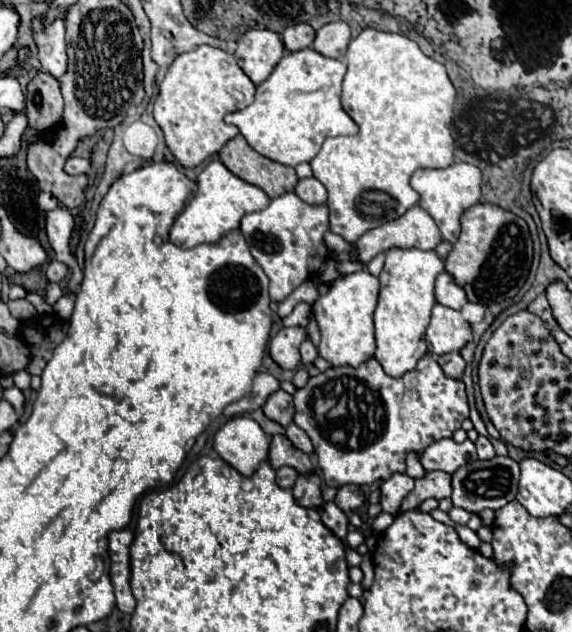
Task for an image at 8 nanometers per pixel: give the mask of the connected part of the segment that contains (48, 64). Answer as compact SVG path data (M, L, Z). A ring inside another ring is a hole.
M56 19L50 27L44 27L42 21L32 21L34 41L38 45L38 55L42 69L60 79L68 67L66 41L64 41L64 21Z

